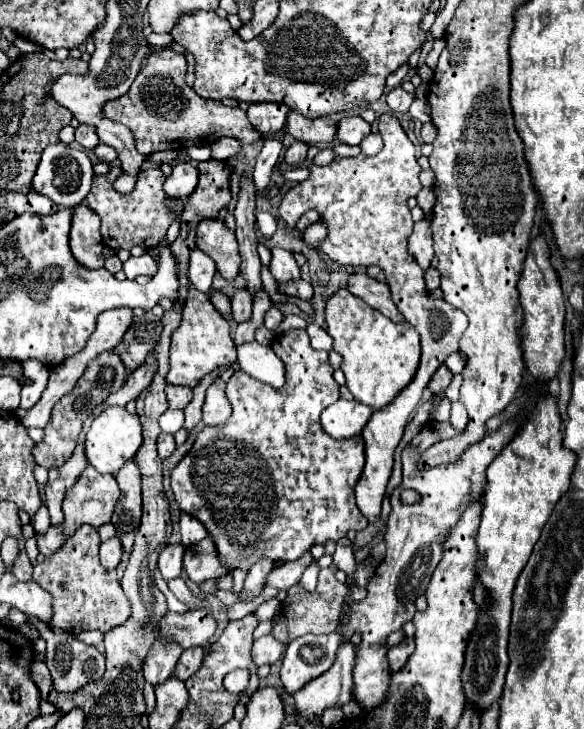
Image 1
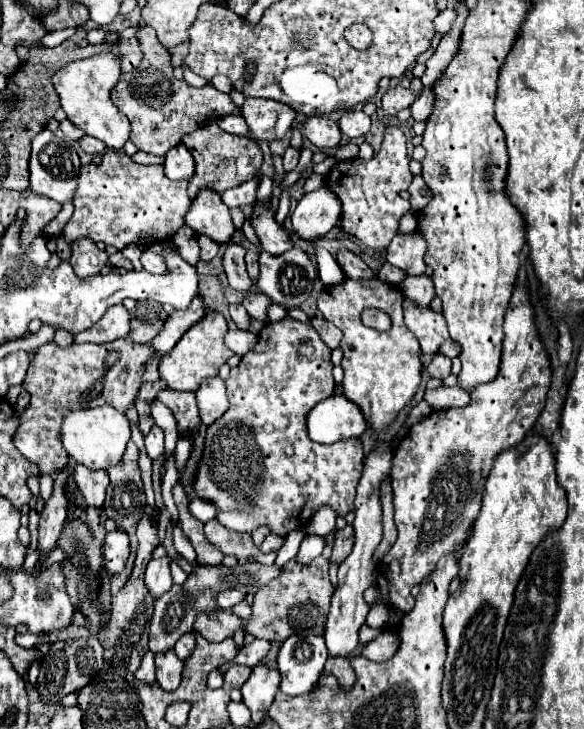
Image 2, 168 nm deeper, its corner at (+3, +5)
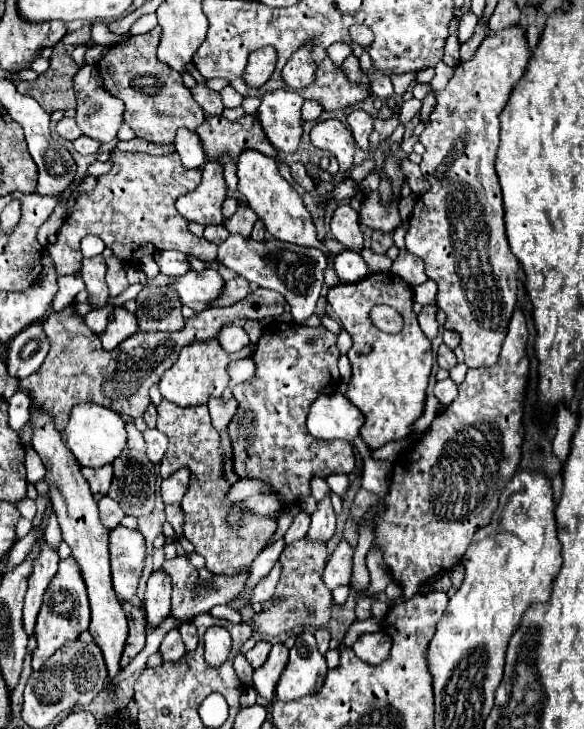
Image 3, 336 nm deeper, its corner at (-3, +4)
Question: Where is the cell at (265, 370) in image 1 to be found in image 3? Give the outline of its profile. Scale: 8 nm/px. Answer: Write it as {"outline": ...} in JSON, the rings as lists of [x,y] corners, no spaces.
{"outline":[[[225,325],[217,333],[217,341],[225,351],[241,351],[249,345],[249,335],[239,325]]]}

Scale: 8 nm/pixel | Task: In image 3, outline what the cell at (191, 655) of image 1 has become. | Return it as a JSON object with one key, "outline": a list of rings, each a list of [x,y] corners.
{"outline":[[[183,623],[179,627],[179,631],[181,631],[181,637],[183,637],[183,643],[185,643],[187,651],[195,651],[195,647],[197,647],[197,629],[195,629],[195,625],[193,623]]]}

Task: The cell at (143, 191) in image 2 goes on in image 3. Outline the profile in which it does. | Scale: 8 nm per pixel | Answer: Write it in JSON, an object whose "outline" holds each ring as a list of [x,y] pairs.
{"outline":[[[115,151],[113,153],[113,167],[109,173],[99,175],[97,185],[89,193],[81,193],[75,205],[75,211],[65,219],[57,233],[57,241],[53,245],[45,245],[45,253],[51,257],[53,267],[57,275],[71,275],[81,269],[83,255],[79,251],[79,241],[85,235],[97,235],[103,239],[105,247],[113,251],[113,255],[129,265],[139,265],[141,257],[145,255],[155,255],[157,251],[163,249],[179,249],[187,255],[193,255],[201,259],[203,263],[213,263],[215,261],[215,251],[217,245],[209,243],[205,237],[197,237],[187,229],[187,219],[179,215],[175,209],[175,199],[179,195],[185,195],[185,191],[193,191],[201,183],[201,169],[185,169],[179,153],[169,153],[163,157],[153,157],[149,153],[123,153]]]}

